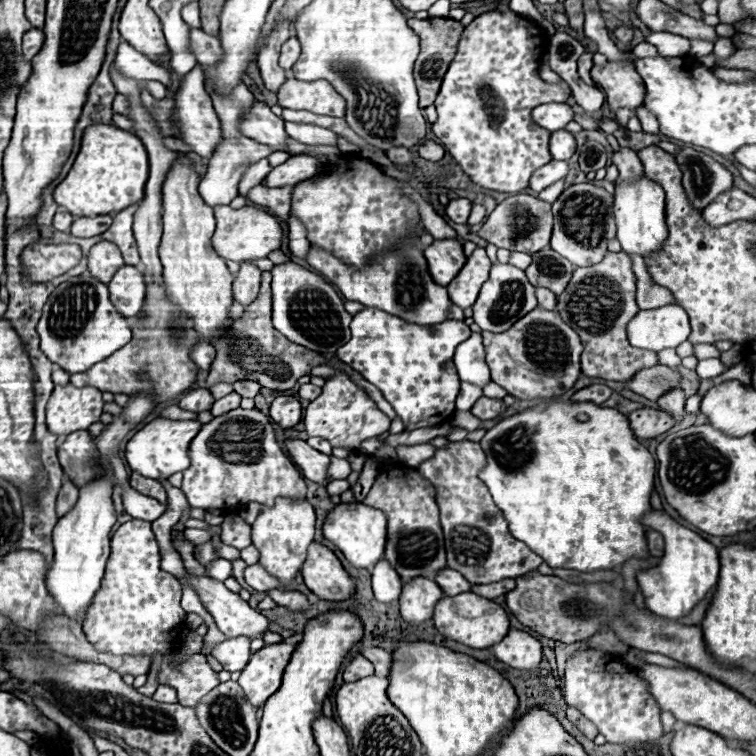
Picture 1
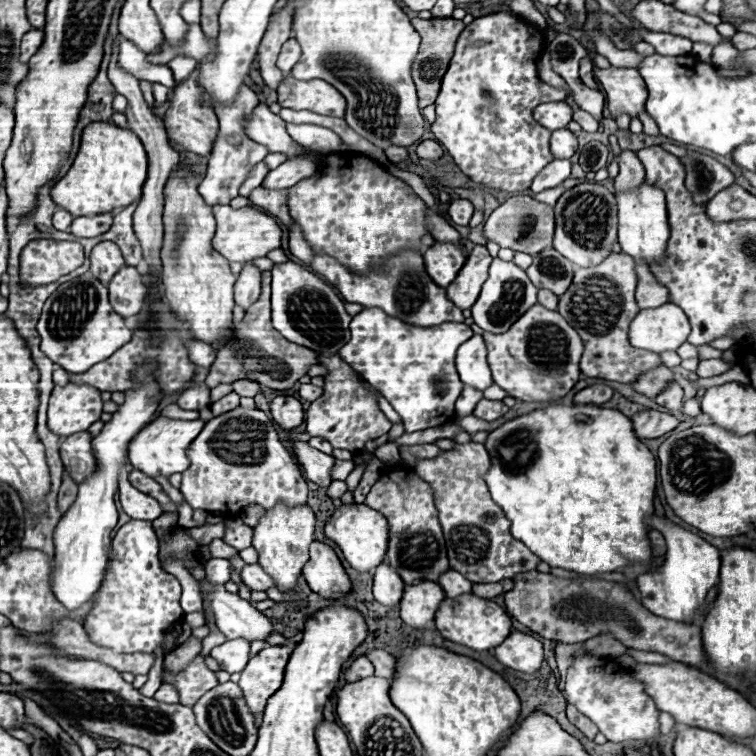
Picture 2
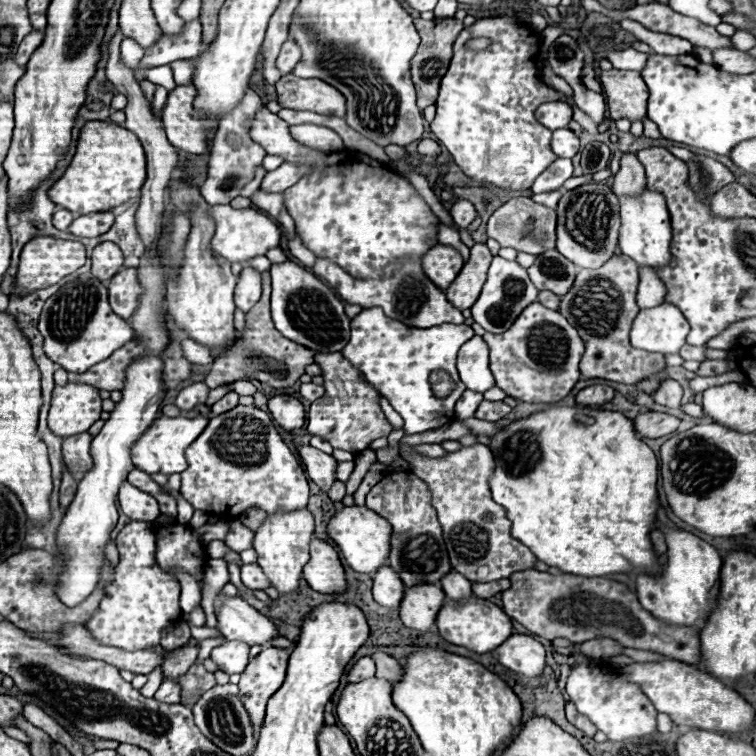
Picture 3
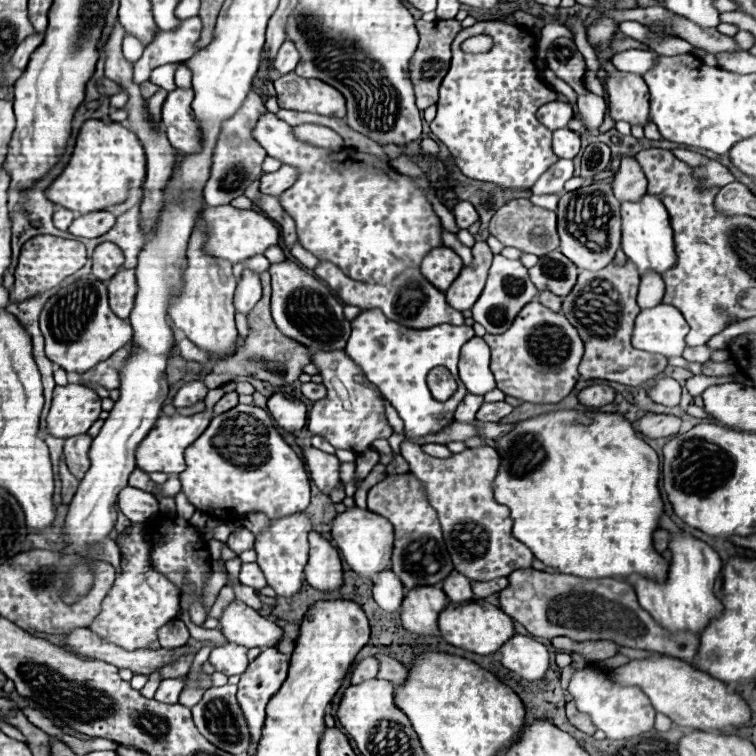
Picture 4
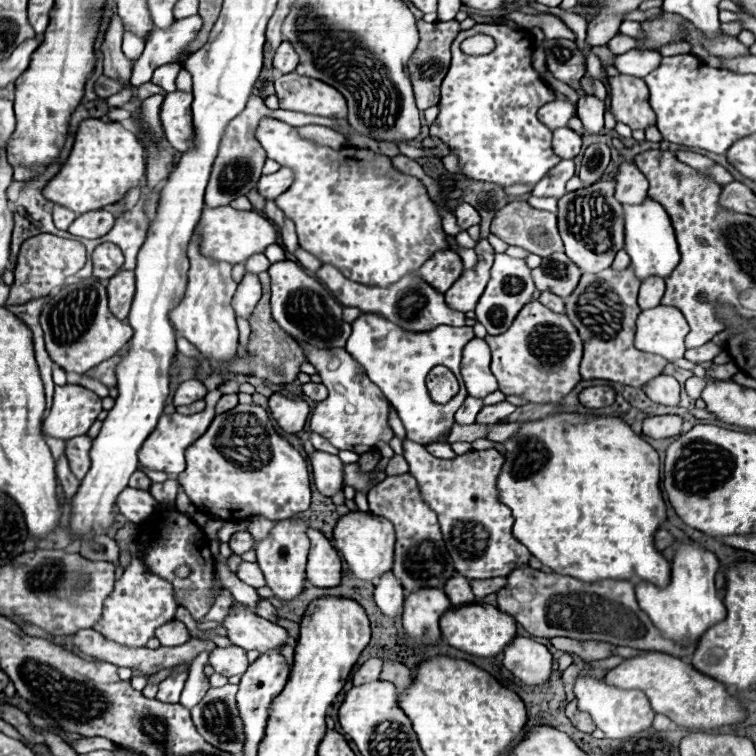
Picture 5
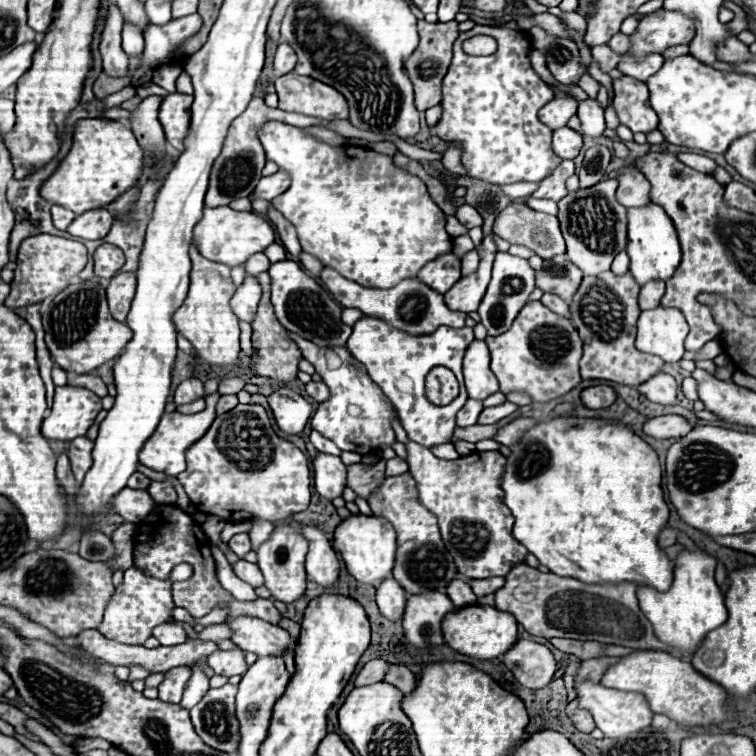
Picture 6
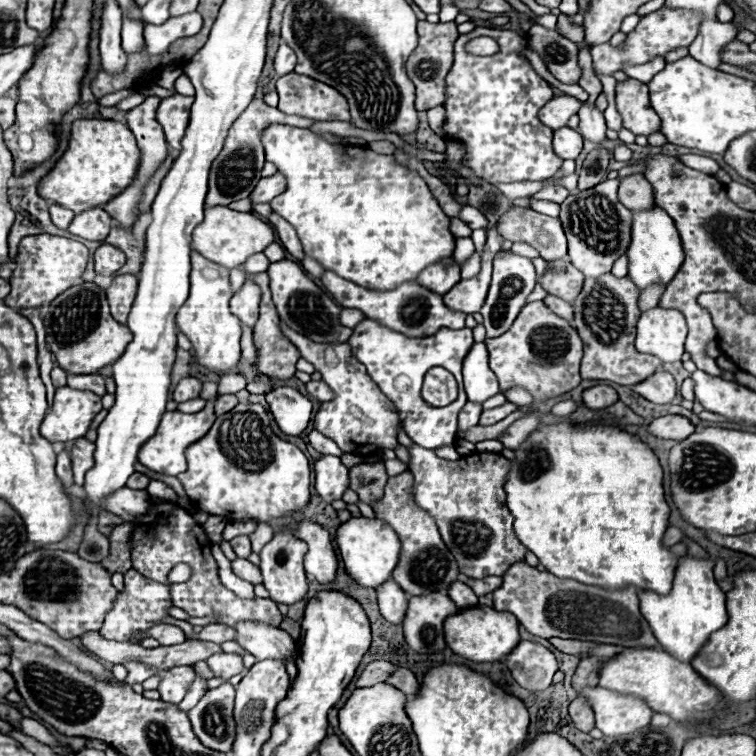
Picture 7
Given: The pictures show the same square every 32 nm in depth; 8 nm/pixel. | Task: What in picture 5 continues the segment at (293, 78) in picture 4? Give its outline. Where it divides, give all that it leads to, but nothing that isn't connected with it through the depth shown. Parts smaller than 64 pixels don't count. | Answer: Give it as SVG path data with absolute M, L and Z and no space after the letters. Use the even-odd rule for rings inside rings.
M296 72L280 76L276 82L276 96L280 100L280 108L316 114L316 116L336 116L346 118L346 100L344 96L314 78L300 78Z

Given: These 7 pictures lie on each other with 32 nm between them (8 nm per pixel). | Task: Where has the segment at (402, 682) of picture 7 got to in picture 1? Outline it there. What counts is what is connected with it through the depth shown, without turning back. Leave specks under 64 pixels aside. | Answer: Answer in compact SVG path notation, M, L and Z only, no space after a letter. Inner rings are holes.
M370 646L370 648L362 648L362 654L374 662L376 666L376 676L388 676L390 672L390 664L392 664L392 656L382 650L382 648L376 648L376 646Z

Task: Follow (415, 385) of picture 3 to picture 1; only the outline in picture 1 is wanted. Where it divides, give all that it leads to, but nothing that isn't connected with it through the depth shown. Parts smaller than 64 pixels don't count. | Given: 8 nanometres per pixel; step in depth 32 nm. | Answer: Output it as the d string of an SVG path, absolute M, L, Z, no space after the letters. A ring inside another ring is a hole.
M364 308L350 324L352 338L336 350L336 358L360 372L392 404L406 430L440 426L454 414L460 378L452 364L454 350L470 336L464 322L440 322L440 326L412 326L382 310Z

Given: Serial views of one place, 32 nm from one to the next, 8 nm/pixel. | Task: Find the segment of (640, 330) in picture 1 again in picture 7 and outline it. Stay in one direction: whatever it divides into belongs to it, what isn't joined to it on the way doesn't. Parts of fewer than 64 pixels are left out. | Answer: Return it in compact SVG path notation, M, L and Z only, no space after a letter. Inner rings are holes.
M652 308L640 314L636 350L658 356L662 362L678 362L684 354L688 326L678 310Z

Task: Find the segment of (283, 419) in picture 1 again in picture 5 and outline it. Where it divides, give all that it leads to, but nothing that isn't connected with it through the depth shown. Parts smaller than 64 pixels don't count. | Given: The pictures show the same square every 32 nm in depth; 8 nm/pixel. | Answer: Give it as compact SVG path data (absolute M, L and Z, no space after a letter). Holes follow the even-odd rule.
M280 392L268 398L268 408L272 412L272 418L278 422L278 426L288 434L304 430L308 414L310 414L310 408L302 398L284 396Z

